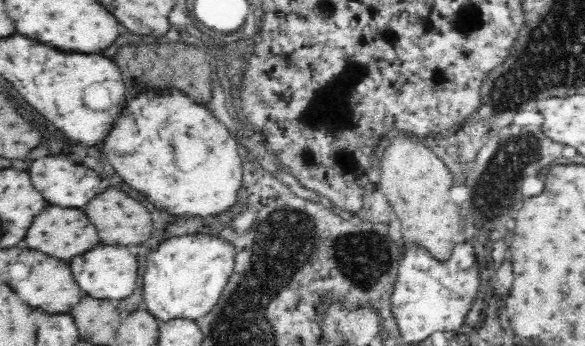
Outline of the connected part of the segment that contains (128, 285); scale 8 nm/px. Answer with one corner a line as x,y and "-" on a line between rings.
104,246
104,248
94,248
78,258
70,260
72,274
78,282
78,286
92,298
98,300
120,300
128,298
136,288
138,280
138,266
136,258
122,246

